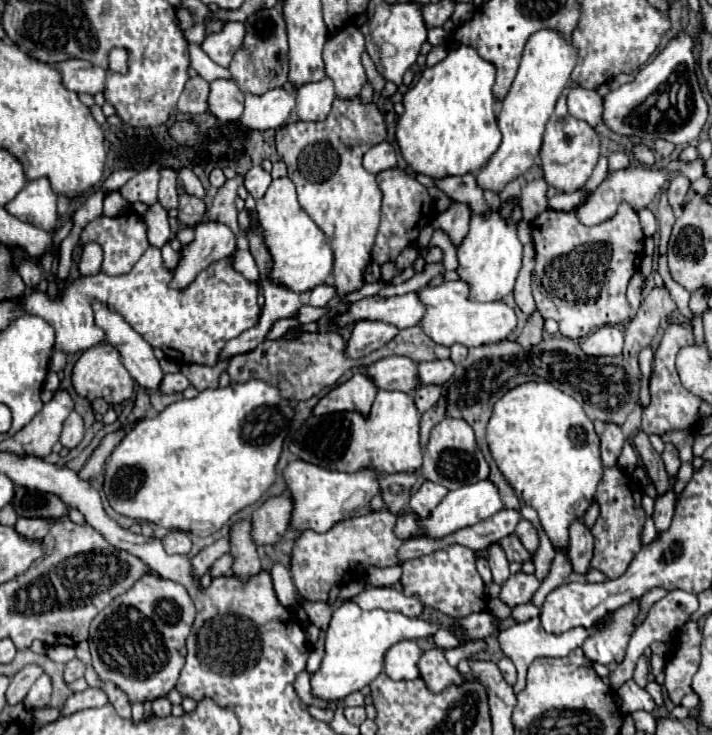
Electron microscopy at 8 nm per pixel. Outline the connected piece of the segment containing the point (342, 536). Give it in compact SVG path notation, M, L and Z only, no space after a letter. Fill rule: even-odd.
M389 510L369 512L359 518L343 520L325 534L305 530L295 540L293 554L291 554L291 576L293 576L293 584L299 590L299 594L307 600L325 602L329 596L325 592L329 592L339 582L349 580L349 576L353 572L357 572L357 568L359 568L359 574L363 574L365 568L369 568L369 566L385 568L385 566L399 564L397 550L403 544L403 540L399 540L393 532L397 518L399 518L399 514L393 514ZM313 592L317 592L317 594L313 594Z

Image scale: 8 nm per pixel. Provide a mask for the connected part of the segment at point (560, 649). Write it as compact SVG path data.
M607 612L607 616L599 618L591 628L571 628L571 632L563 632L563 634L549 634L543 630L539 618L531 618L529 622L523 622L523 624L517 624L517 626L511 626L507 630L501 630L499 632L499 644L503 648L503 652L513 660L515 668L517 668L517 682L513 686L515 692L521 692L525 688L525 674L527 674L527 668L529 664L535 660L535 658L541 658L541 656L551 656L551 658L563 658L567 656L569 652L573 652L575 648L579 648L587 636L593 636L595 632L599 632L599 628L603 628L603 624L607 624L607 620L613 616L613 612Z

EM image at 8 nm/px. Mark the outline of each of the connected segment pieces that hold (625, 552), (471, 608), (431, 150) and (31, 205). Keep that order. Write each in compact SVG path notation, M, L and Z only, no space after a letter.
M607 468L603 474L603 482L597 490L597 504L599 504L599 518L595 526L591 528L591 534L595 538L595 554L591 560L591 568L601 570L607 578L619 578L635 558L635 554L641 550L641 530L645 524L645 512L641 508L641 490L631 480L627 472L621 468Z
M453 544L433 552L431 556L403 562L401 568L403 592L407 592L407 596L419 596L425 608L433 608L451 618L463 618L473 612L487 610L487 594L483 592L485 584L475 570L475 552L471 548Z
M461 46L457 50L451 50L443 62L435 64L433 68L427 68L421 74L419 82L405 92L403 96L405 114L397 120L395 136L405 162L413 168L415 174L425 174L433 180L439 180L445 176L479 172L489 162L489 158L495 154L501 142L501 132L497 128L497 118L493 110L495 108L493 82L495 82L495 66L483 60L473 48Z
M47 178L25 184L19 196L15 196L15 200L11 200L5 208L9 214L37 228L55 230L57 226L57 196L53 194Z

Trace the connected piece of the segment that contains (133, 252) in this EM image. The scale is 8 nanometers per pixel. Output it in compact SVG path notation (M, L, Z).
M125 212L123 216L117 216L117 218L97 218L93 222L87 224L87 228L83 230L81 234L81 242L87 244L87 242L97 242L103 246L103 252L105 252L105 260L103 260L103 272L109 274L109 276L117 276L117 274L127 274L135 264L137 260L141 258L141 254L149 248L149 242L147 242L147 228L145 224L141 222L141 218L133 212Z

